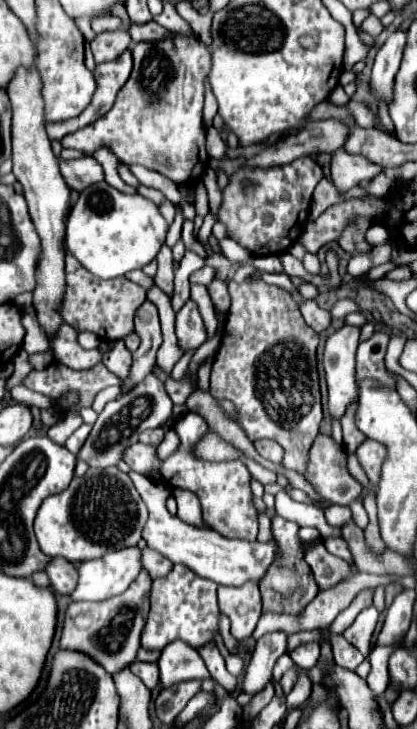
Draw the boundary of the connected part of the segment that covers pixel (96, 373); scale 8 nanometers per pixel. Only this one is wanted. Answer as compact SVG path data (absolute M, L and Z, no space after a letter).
M51 361L43 371L31 371L23 383L53 401L59 401L67 393L77 393L79 401L71 405L67 413L79 413L83 407L91 407L95 395L101 389L109 385L121 385L121 379L103 363L97 363L85 371L73 371L59 361Z

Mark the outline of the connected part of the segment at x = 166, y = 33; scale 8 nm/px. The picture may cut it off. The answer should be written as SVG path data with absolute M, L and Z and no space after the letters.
M149 21L145 25L135 25L131 23L129 35L133 37L133 41L161 41L163 37L173 37L175 33L157 25L155 21Z

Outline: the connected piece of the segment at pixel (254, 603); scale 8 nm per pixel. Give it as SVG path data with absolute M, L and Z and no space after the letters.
M256 583L241 587L219 585L219 609L231 619L231 635L239 641L251 637L261 617L261 595Z

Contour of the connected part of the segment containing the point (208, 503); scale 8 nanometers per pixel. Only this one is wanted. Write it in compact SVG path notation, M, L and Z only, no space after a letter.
M193 411L185 413L175 423L175 431L181 439L179 449L163 461L153 457L151 465L145 465L145 443L131 445L125 451L125 457L131 457L131 469L137 471L137 473L143 473L143 475L149 475L151 471L157 471L157 473L161 473L161 477L167 481L169 487L185 489L185 491L195 493L199 497L205 523L209 523L211 529L219 531L221 535L255 541L257 539L257 511L251 503L251 489L249 489L251 475L249 475L247 467L240 460L209 462L199 460L193 455L193 445L207 433L207 423L197 413L193 413Z

